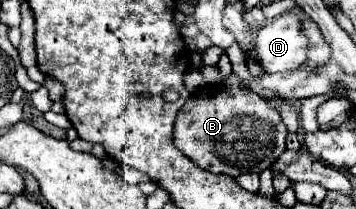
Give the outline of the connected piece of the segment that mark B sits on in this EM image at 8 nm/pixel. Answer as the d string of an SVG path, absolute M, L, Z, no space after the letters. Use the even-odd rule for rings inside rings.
M232 74L220 84L206 86L202 94L192 94L180 108L174 128L174 144L194 164L226 176L240 172L264 172L286 150L286 124L266 100L244 92L240 78Z

